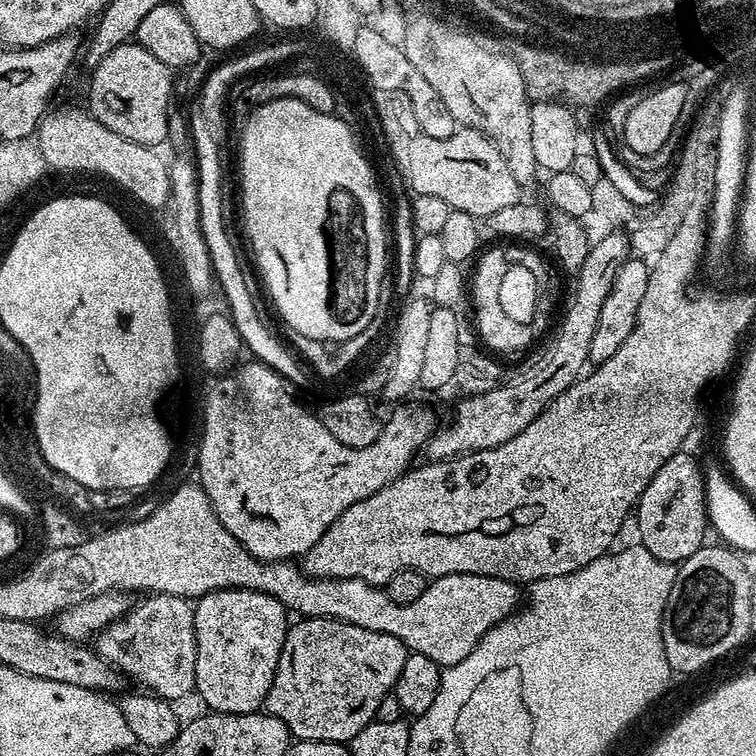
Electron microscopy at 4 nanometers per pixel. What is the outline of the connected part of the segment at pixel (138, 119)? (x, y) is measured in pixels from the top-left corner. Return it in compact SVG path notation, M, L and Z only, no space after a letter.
M129 42L110 50L110 54L106 54L106 58L102 58L102 62L91 69L90 75L92 85L88 88L86 108L98 122L102 122L103 126L109 127L122 138L132 139L136 143L160 146L158 144L163 145L167 141L167 112L174 104L173 69L158 62L158 58L154 58L154 54L150 54L150 50L146 50L141 44Z

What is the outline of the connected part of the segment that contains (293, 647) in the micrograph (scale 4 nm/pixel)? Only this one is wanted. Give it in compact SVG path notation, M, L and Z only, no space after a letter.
M300 618L297 621L289 627L284 639L268 691L266 711L274 718L280 718L296 740L333 740L339 744L351 742L362 726L376 719L382 698L395 689L398 674L402 674L402 662L406 662L408 657L408 647L394 638L394 634L366 630L341 620Z

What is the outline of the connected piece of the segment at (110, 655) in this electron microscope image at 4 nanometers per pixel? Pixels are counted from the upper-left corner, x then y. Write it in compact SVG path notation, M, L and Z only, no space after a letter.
M153 593L145 597L137 607L131 607L129 612L101 631L95 639L94 646L99 654L112 667L117 668L129 679L138 680L145 689L153 695L169 702L192 694L196 686L197 636L194 630L195 607L182 596Z

